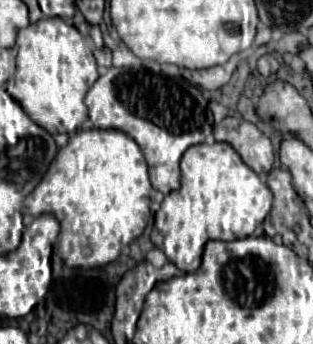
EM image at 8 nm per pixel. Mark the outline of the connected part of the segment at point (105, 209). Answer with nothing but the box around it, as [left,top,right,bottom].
[22,129,150,267]

